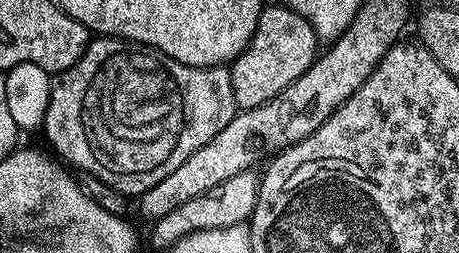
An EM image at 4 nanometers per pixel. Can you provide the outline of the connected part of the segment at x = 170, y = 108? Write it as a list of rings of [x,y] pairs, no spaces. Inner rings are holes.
[[[97,36],[86,46],[83,56],[78,62],[71,64],[71,68],[62,70],[56,75],[55,81],[50,88],[50,104],[47,105],[43,133],[45,132],[46,140],[53,145],[51,147],[52,153],[58,159],[68,163],[70,167],[76,168],[75,166],[78,166],[82,175],[90,174],[93,177],[97,177],[103,184],[117,189],[119,193],[140,196],[147,193],[149,189],[154,188],[171,172],[174,172],[175,168],[179,168],[193,152],[198,151],[203,144],[207,144],[217,132],[226,128],[234,115],[235,107],[233,105],[231,76],[225,66],[188,66],[187,64],[179,64],[179,60],[171,60],[171,56],[167,56],[163,52],[148,46],[134,44],[123,38]]]

